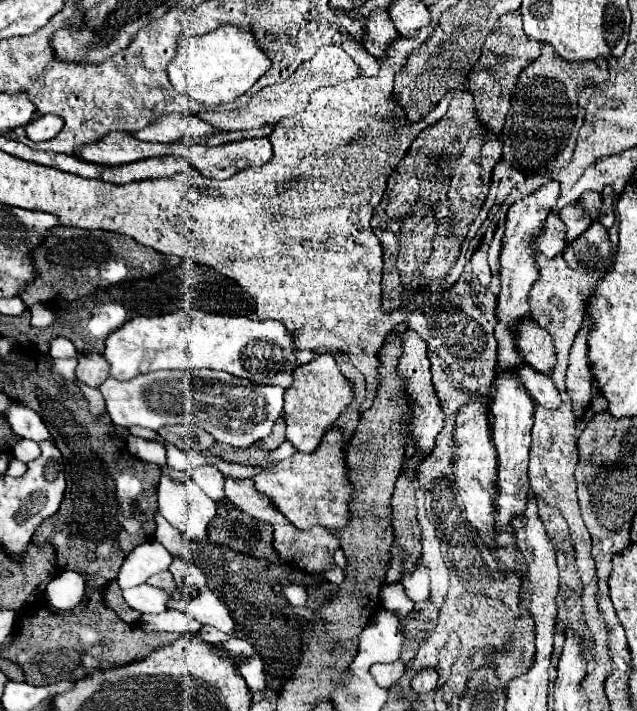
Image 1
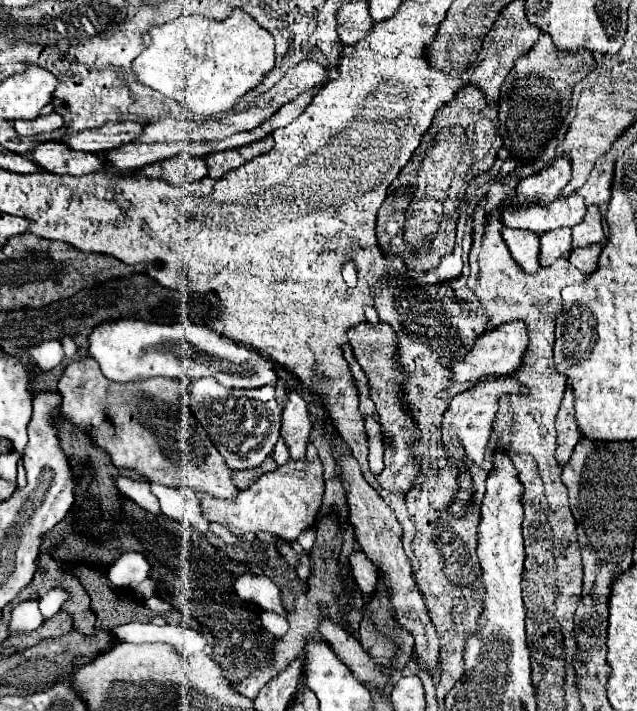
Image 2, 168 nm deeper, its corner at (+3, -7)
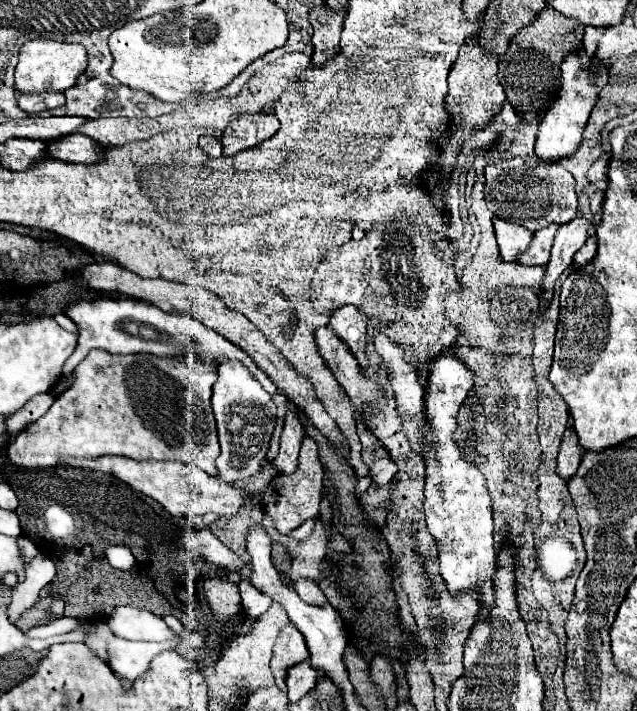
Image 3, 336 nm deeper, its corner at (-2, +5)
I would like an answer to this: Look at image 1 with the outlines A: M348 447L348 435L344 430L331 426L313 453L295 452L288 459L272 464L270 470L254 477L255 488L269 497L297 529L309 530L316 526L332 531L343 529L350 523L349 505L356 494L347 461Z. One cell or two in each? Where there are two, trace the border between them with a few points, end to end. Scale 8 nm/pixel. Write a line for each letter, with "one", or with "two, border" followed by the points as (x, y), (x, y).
A: one

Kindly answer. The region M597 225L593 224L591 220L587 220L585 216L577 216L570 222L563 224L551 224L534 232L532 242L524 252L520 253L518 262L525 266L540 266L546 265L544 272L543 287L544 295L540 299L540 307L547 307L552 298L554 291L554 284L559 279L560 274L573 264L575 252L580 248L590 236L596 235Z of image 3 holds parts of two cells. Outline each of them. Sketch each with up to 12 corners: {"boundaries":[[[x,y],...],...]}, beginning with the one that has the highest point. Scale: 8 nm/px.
{"boundaries":[[[577,216],[557,230],[546,264],[540,307],[547,307],[560,274],[597,225]],[[558,224],[534,232],[532,242],[520,253],[525,266],[546,265]]]}

